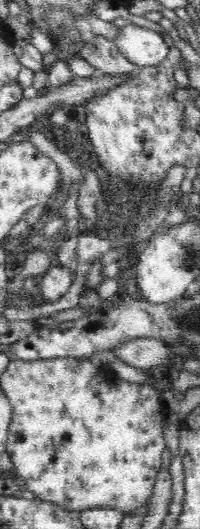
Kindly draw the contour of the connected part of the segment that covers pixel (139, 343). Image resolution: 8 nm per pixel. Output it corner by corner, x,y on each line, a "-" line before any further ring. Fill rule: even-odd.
136,339
119,347
115,354
124,363
141,369
156,368
170,362
172,346
156,339

